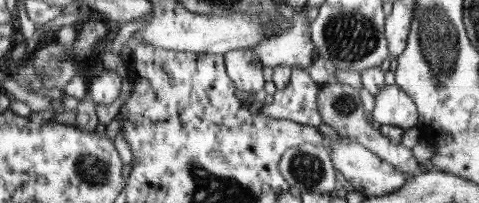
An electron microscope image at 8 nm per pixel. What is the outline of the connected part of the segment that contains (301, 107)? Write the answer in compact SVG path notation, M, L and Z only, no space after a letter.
M293 66L288 86L276 90L274 101L271 104L263 103L260 113L271 119L288 119L301 125L317 127L322 122L316 100L321 86L301 66Z

